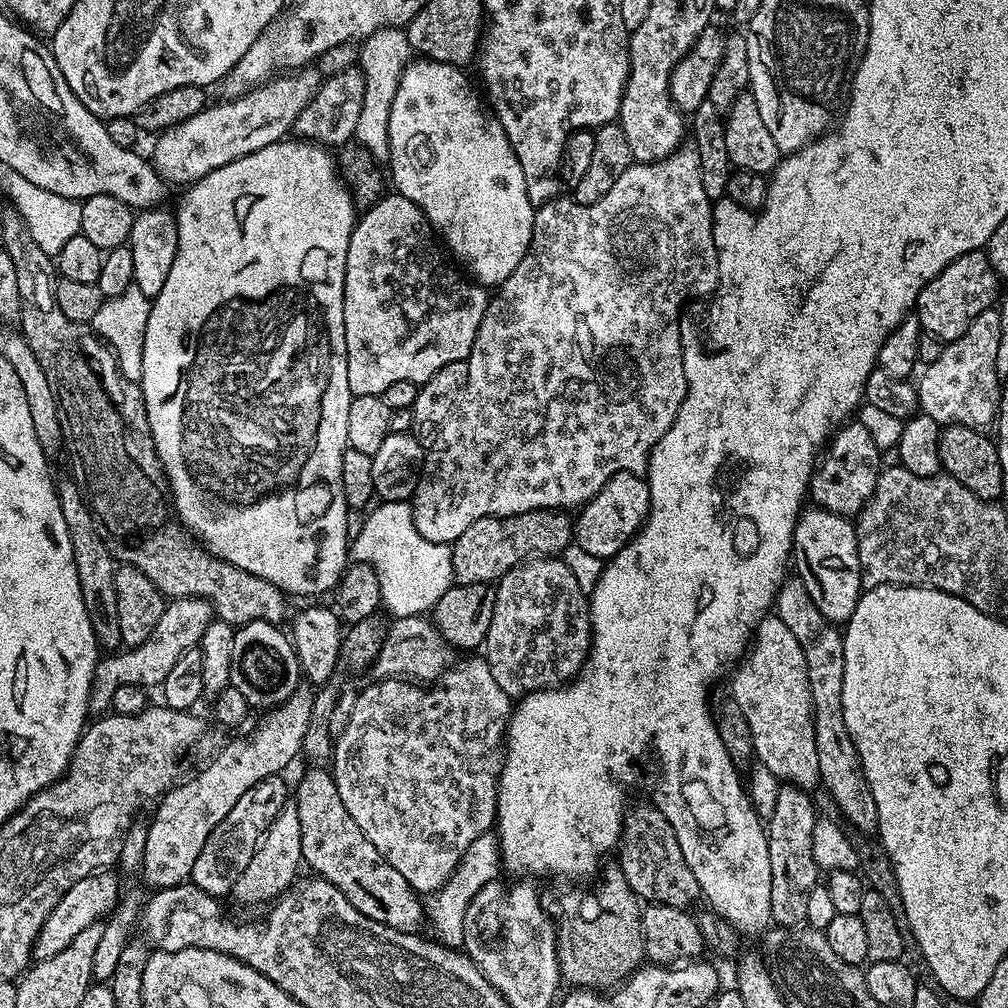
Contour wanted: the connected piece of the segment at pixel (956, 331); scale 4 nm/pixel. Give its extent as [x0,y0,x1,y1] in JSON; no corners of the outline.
[914,251,1002,342]

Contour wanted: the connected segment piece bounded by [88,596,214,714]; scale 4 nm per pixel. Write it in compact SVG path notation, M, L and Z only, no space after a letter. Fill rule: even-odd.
M197 596L169 599L162 610L162 618L158 618L158 626L154 626L146 642L142 642L136 648L101 655L97 659L88 699L89 713L107 713L119 688L124 688L127 684L140 684L151 672L169 672L174 667L174 662L181 660L186 652L193 651L199 645L202 634L213 619L213 608L206 600L200 600Z

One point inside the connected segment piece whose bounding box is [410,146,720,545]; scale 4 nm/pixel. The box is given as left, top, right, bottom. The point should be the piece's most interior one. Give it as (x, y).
(576, 371)

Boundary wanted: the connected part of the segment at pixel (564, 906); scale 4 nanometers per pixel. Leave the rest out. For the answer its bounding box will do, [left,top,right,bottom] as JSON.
[556,866,646,990]

